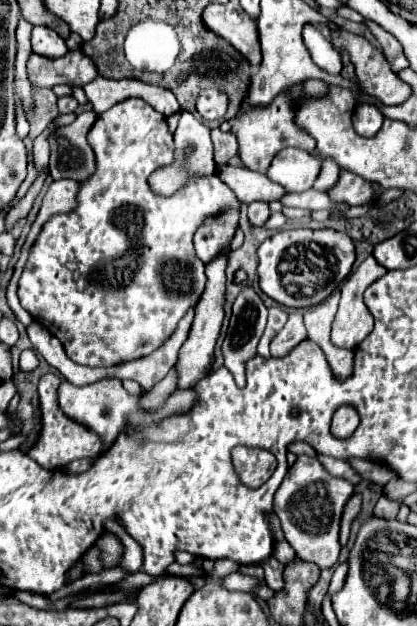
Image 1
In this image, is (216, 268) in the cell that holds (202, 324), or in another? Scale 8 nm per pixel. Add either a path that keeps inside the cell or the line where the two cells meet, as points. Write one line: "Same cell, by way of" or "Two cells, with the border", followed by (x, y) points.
Same cell, by way of (208, 297)

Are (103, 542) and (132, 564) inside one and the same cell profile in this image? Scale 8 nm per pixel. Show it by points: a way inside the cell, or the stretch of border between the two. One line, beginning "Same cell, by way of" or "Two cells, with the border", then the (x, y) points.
Two cells, with the border (106, 531), (110, 532), (110, 535), (116, 536), (116, 539), (119, 539), (121, 545), (121, 553), (120, 557), (117, 558), (116, 567)

